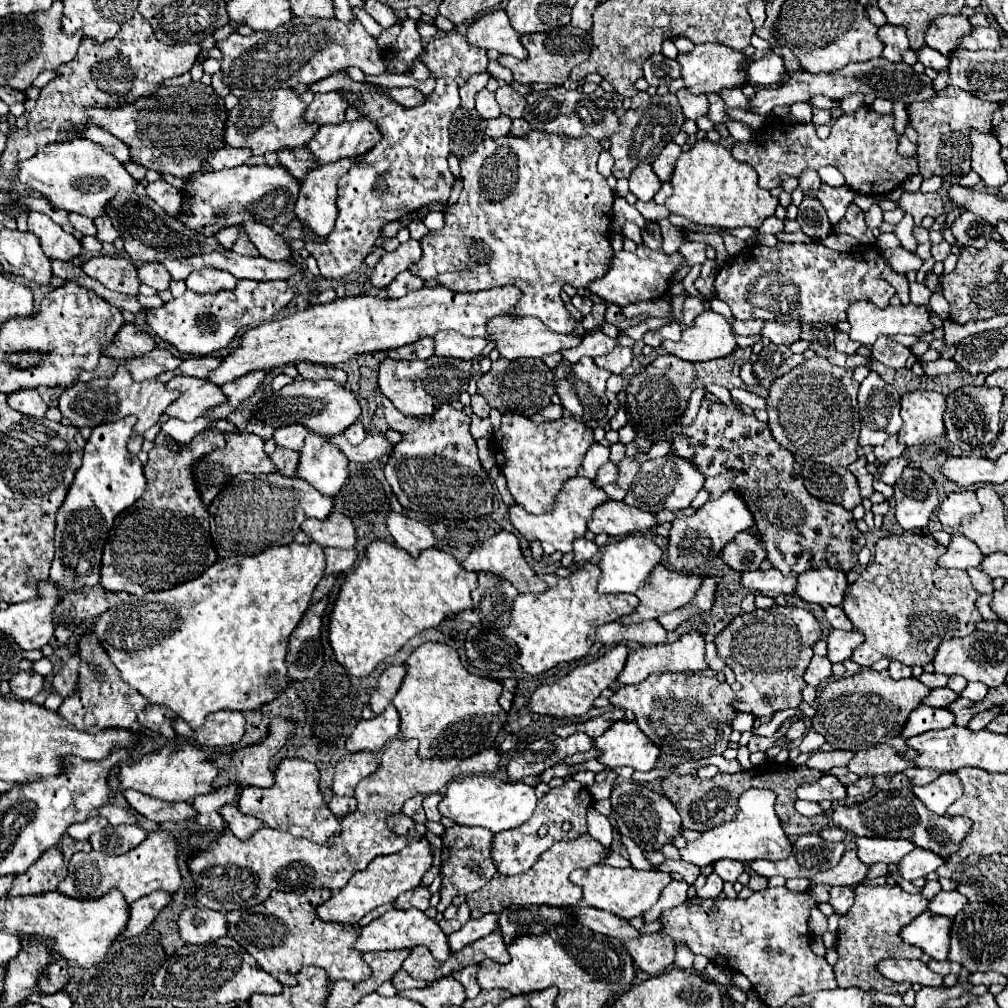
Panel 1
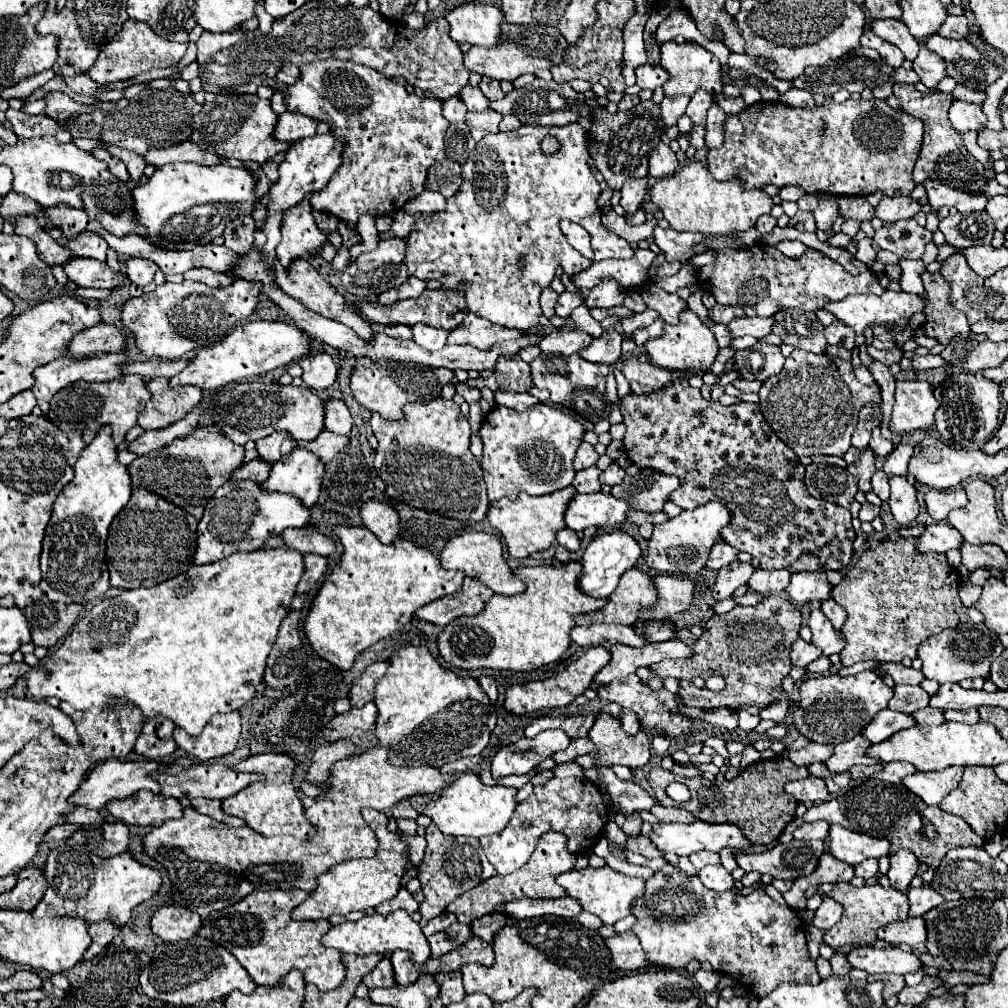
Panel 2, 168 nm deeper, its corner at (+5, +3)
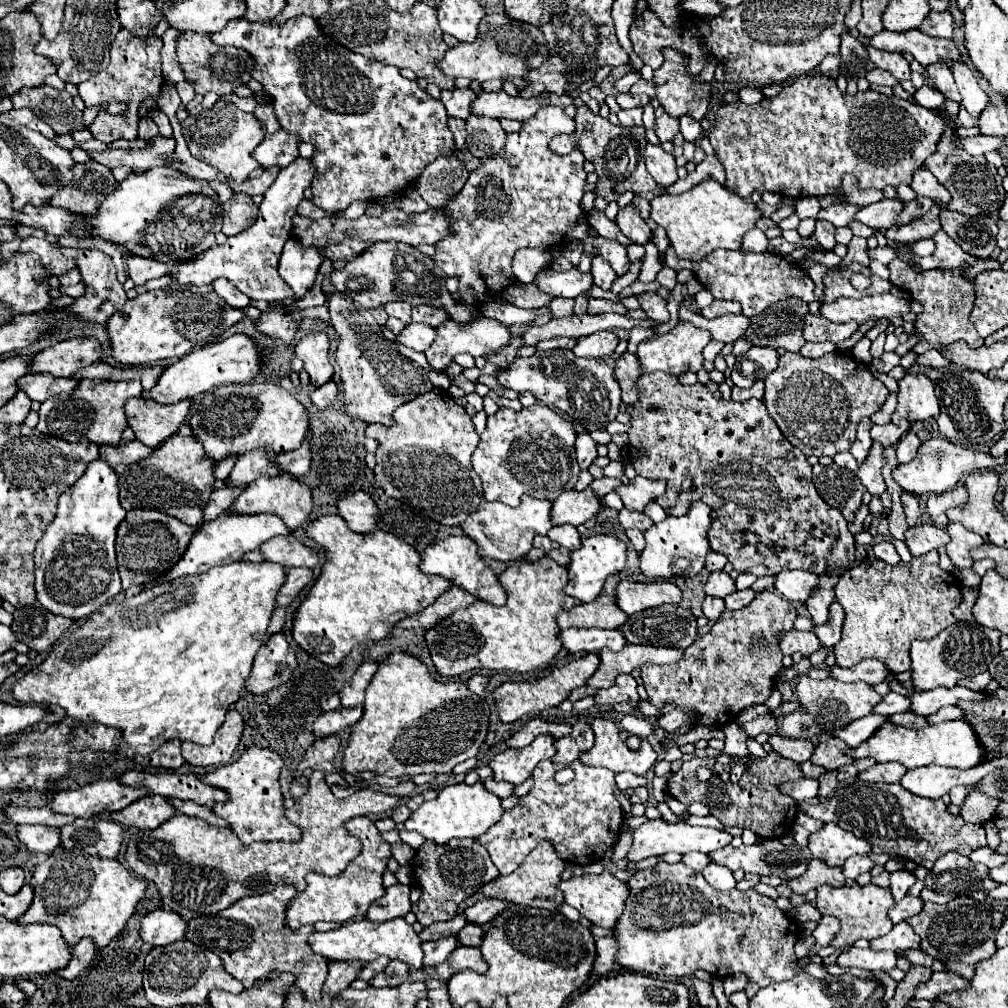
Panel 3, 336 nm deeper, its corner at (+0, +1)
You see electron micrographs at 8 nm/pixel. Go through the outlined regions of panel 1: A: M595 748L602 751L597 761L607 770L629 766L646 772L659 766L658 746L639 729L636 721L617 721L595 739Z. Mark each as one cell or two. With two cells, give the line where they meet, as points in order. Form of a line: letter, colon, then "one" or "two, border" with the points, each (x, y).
A: one

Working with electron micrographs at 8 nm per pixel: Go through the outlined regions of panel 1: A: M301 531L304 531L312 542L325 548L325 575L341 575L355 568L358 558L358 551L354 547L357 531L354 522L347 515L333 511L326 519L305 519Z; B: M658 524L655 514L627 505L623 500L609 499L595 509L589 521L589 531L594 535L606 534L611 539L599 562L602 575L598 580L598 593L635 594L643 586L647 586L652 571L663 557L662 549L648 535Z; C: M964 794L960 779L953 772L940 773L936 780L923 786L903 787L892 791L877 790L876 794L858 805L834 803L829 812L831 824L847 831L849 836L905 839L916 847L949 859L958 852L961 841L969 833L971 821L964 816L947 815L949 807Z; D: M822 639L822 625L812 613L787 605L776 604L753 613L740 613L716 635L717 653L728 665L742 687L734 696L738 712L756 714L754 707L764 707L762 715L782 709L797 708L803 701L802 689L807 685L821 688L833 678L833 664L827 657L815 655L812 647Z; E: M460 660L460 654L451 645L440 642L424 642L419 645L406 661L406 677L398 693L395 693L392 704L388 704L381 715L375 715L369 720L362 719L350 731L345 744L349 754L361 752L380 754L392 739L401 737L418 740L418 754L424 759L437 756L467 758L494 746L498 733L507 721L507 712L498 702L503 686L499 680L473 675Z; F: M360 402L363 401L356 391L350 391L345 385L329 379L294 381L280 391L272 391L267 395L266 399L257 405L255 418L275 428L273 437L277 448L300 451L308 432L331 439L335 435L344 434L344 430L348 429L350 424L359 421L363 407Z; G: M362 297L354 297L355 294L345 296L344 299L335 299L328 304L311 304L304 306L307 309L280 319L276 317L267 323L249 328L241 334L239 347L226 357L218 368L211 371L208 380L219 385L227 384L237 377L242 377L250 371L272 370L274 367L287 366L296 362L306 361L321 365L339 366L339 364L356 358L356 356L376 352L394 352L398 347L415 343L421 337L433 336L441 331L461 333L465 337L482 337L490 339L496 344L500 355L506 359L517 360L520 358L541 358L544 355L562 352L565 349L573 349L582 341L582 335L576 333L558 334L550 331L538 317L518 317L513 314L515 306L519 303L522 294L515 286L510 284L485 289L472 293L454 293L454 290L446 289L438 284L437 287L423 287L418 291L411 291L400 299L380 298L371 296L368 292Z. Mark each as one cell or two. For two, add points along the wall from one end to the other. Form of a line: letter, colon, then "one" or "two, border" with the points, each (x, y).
A: two, border (353, 547), (339, 548), (329, 546), (325, 548)
B: two, border (647, 535), (644, 533), (630, 533), (624, 537), (611, 539)
C: two, border (911, 787), (913, 794), (928, 809), (935, 814), (946, 814)
D: two, border (814, 653), (803, 672), (803, 680), (807, 684)
E: two, border (393, 703), (400, 718), (400, 734), (402, 736)
F: two, border (275, 428), (284, 424), (301, 423), (309, 431)
G: two, border (513, 315), (494, 316), (486, 324), (488, 338)

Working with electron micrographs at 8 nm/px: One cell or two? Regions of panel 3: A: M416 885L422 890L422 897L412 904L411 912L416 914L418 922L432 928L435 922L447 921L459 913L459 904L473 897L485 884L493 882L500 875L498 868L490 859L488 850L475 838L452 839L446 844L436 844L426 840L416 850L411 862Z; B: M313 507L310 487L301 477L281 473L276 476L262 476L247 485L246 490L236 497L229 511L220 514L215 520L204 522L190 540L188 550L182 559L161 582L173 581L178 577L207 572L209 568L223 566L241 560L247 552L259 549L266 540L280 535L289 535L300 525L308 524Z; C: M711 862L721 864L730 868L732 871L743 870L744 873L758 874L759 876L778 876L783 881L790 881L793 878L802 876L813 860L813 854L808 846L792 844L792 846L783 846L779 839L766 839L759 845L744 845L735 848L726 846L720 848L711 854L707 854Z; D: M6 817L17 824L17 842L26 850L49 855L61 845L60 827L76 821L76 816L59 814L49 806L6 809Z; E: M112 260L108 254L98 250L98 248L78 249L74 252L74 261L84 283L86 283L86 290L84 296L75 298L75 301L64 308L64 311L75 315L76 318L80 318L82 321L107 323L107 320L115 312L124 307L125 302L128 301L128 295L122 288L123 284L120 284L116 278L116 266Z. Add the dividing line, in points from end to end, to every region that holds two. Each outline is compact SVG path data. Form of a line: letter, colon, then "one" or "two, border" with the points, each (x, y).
A: one
B: two, border (228, 511), (238, 513), (276, 513), (293, 530)
C: one
D: two, border (17, 825), (20, 823), (44, 824), (58, 828)
E: one

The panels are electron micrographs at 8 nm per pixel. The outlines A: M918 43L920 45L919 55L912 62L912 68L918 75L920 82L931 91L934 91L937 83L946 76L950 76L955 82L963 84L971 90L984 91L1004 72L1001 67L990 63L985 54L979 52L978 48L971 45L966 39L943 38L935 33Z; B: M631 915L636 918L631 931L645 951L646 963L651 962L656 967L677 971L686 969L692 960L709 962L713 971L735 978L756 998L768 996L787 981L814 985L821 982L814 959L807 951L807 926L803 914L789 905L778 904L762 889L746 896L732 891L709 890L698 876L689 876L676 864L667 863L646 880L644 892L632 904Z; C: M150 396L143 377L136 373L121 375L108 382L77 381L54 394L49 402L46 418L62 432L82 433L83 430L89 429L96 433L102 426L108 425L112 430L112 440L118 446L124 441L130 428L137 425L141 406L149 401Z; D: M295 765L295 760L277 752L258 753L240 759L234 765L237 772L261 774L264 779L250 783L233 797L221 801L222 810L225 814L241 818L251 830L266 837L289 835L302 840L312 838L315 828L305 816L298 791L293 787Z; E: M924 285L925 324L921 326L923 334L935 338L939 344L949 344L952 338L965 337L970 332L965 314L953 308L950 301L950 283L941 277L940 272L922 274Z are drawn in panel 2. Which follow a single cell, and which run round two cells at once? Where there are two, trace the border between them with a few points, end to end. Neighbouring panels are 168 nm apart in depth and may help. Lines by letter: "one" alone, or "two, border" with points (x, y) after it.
A: two, border (920, 45), (924, 45), (945, 63), (948, 75)
B: one
C: one
D: one
E: one

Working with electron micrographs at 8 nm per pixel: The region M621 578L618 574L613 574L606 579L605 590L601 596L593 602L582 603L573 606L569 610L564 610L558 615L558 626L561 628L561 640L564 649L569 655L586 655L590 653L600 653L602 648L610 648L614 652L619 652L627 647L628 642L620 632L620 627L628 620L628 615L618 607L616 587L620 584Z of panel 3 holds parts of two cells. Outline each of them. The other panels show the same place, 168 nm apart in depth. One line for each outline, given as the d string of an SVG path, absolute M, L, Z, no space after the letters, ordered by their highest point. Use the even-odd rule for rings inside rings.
M613 574L606 579L605 590L593 602L582 603L564 610L558 615L561 630L574 628L620 629L628 620L628 615L618 607L616 587L621 578Z
M570 628L561 630L561 640L569 655L600 653L602 648L619 652L627 647L628 642L619 629Z

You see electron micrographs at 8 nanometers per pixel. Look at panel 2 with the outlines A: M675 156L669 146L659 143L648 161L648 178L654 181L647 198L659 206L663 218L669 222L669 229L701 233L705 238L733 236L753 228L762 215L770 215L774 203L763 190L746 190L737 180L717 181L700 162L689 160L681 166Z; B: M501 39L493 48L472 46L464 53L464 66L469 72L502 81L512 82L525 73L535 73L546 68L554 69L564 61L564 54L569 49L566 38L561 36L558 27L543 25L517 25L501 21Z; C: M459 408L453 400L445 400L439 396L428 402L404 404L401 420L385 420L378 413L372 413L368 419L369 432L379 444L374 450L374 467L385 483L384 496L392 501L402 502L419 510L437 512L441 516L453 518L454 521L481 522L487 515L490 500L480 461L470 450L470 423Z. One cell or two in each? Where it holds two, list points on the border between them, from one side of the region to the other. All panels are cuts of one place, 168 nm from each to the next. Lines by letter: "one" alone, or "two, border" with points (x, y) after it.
A: two, border (681, 166), (670, 175), (660, 177), (654, 181)
B: one
C: one

